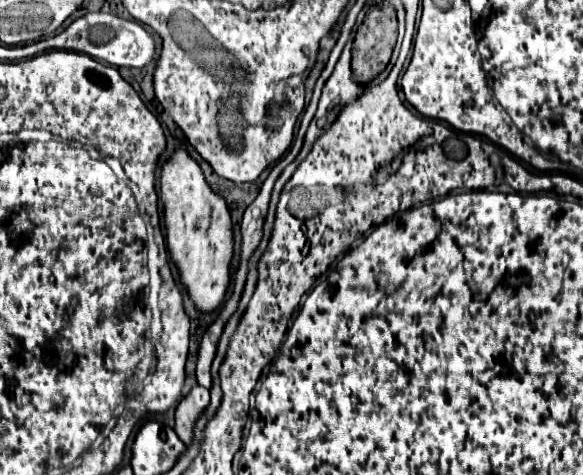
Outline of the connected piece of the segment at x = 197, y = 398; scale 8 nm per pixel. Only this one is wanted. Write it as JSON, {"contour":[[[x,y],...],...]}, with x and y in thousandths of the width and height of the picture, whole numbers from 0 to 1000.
{"contour":[[[333,811],[326,819],[326,827],[316,832],[312,844],[305,848],[302,874],[298,874],[298,882],[302,882],[302,899],[298,903],[302,903],[302,912],[309,916],[309,924],[316,933],[326,933],[326,924],[329,924],[329,895],[333,895],[336,878],[350,865],[357,844],[360,844],[357,819],[343,815],[343,811]]]}

